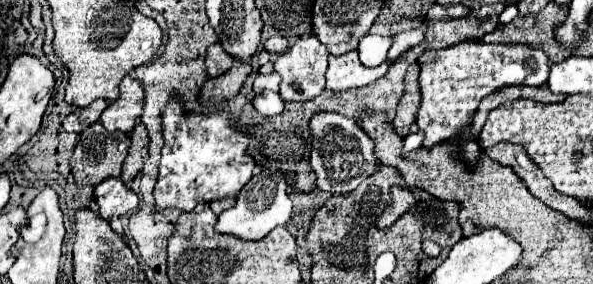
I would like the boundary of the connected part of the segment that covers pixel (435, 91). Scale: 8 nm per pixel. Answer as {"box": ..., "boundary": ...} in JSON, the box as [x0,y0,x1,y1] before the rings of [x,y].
{"box":[417,39,549,167],"boundary":[[[477,39],[461,41],[445,49],[427,49],[417,59],[421,67],[421,109],[417,113],[417,123],[425,131],[423,147],[433,147],[435,143],[451,139],[455,133],[465,141],[461,151],[469,167],[479,161],[479,145],[471,137],[471,115],[477,111],[479,101],[495,89],[507,85],[543,85],[549,77],[549,59],[539,49],[539,45],[523,43],[483,43]]]}

